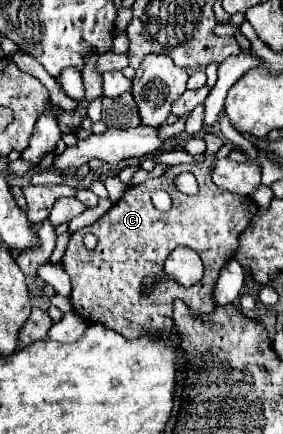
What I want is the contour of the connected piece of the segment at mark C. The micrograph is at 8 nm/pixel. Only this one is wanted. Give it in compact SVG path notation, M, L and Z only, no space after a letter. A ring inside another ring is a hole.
M206 134L204 140L208 148L202 164L170 166L160 178L126 188L124 196L98 222L72 234L66 254L62 256L62 268L72 280L72 308L86 324L102 324L116 330L124 338L134 340L146 332L170 334L174 328L172 302L176 298L182 298L200 314L210 314L216 310L212 292L220 268L234 258L238 250L238 236L254 218L258 204L252 198L226 194L210 182L210 162L216 162L214 152L222 146L222 140L214 134ZM184 170L198 178L200 190L196 196L186 196L174 186L174 178ZM156 188L170 194L172 208L168 212L156 210L150 202L150 192ZM88 232L98 236L98 246L94 250L86 250L82 244L82 236ZM176 246L188 246L202 258L204 278L196 286L178 286L178 282L164 272L164 262ZM146 278L154 278L156 284L144 294L142 284Z

